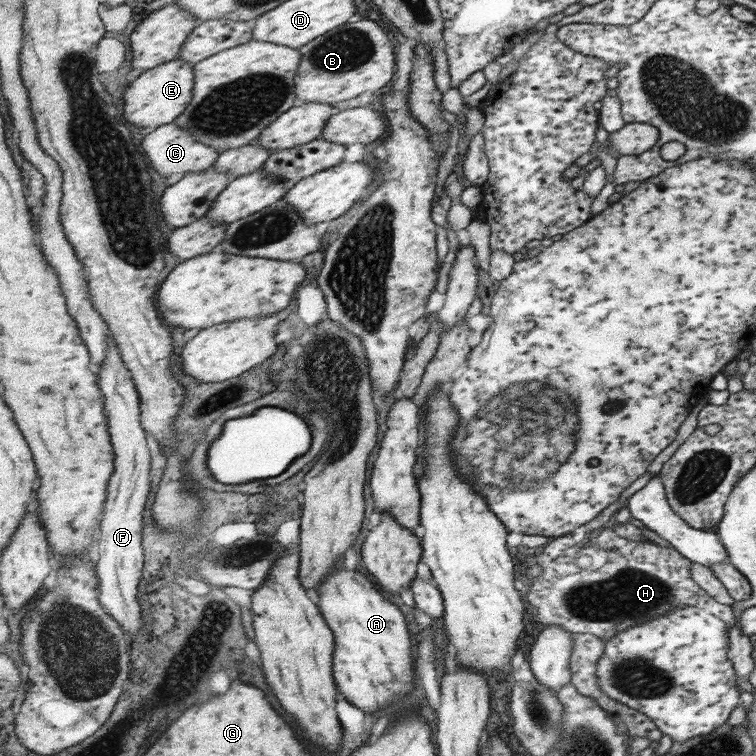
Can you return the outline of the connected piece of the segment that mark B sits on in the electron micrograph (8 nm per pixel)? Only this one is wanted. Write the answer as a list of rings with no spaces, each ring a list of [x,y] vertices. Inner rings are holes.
[[[373,20],[347,22],[302,46],[301,66],[296,76],[297,98],[305,103],[330,105],[357,98],[363,92],[377,92],[395,78],[395,48],[387,32]]]

